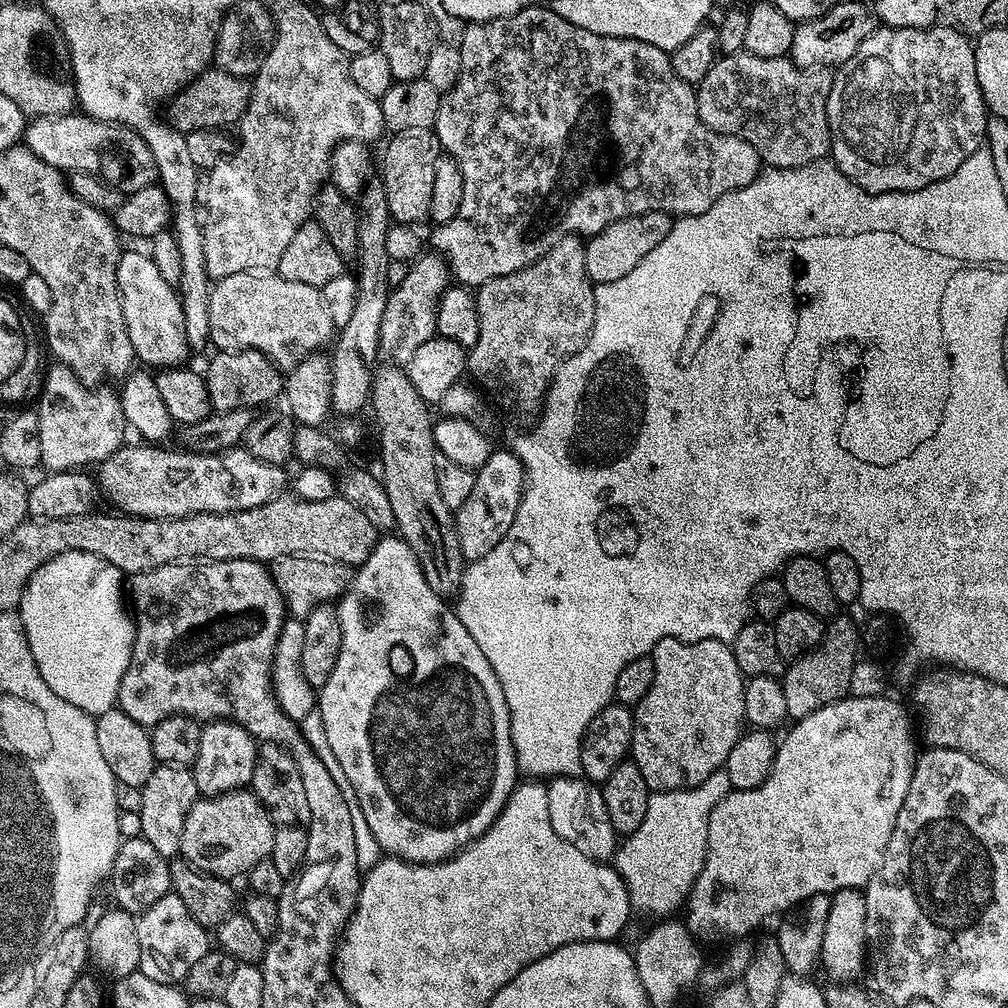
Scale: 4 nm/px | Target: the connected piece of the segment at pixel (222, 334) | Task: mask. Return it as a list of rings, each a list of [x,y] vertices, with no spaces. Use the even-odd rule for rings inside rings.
[[[235,272],[226,278],[216,280],[211,285],[210,334],[208,339],[213,349],[221,352],[245,352],[254,350],[267,356],[277,368],[291,370],[297,368],[308,356],[319,353],[334,340],[334,325],[330,310],[326,310],[321,289],[306,286],[302,282],[290,282],[279,274],[259,272]]]

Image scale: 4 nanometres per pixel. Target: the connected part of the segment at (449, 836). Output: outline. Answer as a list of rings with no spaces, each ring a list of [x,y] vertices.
[[[391,535],[385,540],[383,537],[372,549],[368,559],[359,565],[347,592],[338,600],[342,646],[338,662],[334,666],[334,674],[330,674],[330,682],[326,682],[326,686],[319,689],[318,710],[322,714],[322,726],[326,726],[330,750],[334,750],[338,766],[342,766],[346,778],[350,778],[350,786],[354,786],[354,794],[358,794],[362,814],[366,814],[370,832],[374,834],[374,838],[378,838],[381,853],[398,860],[408,860],[412,864],[438,864],[441,860],[449,860],[457,852],[463,851],[500,817],[504,803],[518,783],[516,751],[510,730],[510,710],[506,706],[506,694],[502,694],[502,686],[490,662],[486,662],[486,654],[478,650],[478,642],[470,638],[470,630],[462,626],[455,611],[449,605],[448,608],[444,605],[447,604],[445,597],[432,589],[414,550],[410,550],[410,546],[399,535]]]

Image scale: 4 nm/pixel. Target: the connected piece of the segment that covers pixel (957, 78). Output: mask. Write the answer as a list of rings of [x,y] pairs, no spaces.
[[[933,26],[927,30],[923,28],[877,27],[832,77],[830,94],[826,102],[826,118],[830,122],[830,138],[832,139],[830,159],[832,163],[840,167],[842,174],[846,174],[846,178],[850,178],[862,190],[873,194],[922,190],[934,182],[944,180],[950,174],[954,174],[954,170],[958,170],[958,166],[962,166],[962,162],[966,162],[966,158],[970,158],[970,154],[981,151],[982,145],[985,143],[990,113],[984,106],[982,90],[978,86],[978,74],[974,74],[973,41],[955,27],[940,27]]]

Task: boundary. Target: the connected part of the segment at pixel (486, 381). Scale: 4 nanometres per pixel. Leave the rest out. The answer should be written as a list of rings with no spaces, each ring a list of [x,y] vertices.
[[[569,238],[554,246],[541,260],[516,273],[494,277],[479,285],[475,293],[480,319],[478,342],[468,354],[467,371],[476,375],[475,383],[496,399],[496,404],[512,420],[524,426],[535,425],[544,411],[544,399],[556,372],[570,357],[580,352],[588,342],[596,317],[596,288],[588,276],[584,244]]]

